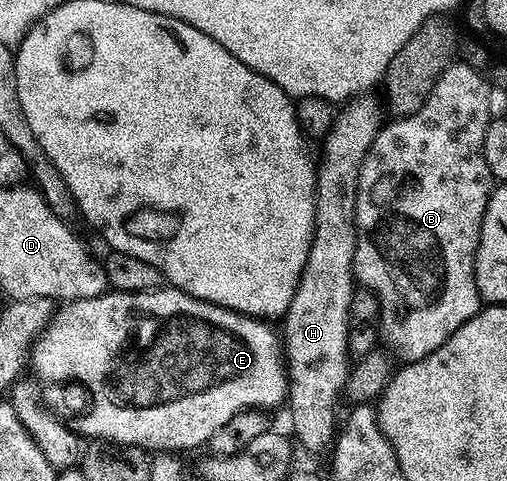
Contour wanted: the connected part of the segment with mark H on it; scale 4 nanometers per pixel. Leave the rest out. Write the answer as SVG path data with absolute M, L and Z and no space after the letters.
M367 92L362 96L356 96L346 103L336 113L335 123L332 124L331 130L327 133L327 137L322 139L321 146L323 146L323 159L318 159L317 169L315 171L315 235L311 241L311 247L309 248L309 256L307 257L307 263L305 268L301 272L301 280L297 284L297 292L293 296L293 300L289 304L287 313L283 315L281 319L281 325L283 325L283 334L281 330L281 350L285 355L285 373L287 381L289 383L289 403L291 402L291 426L295 429L293 438L296 443L299 442L307 450L323 450L332 445L337 437L337 422L335 426L335 400L340 398L341 393L344 391L347 375L349 373L349 347L347 344L347 332L351 324L353 317L353 311L351 311L351 297L354 296L355 290L357 291L357 283L353 277L353 267L355 264L355 201L357 200L357 184L359 183L359 169L361 164L365 160L365 156L369 152L369 148L373 144L373 140L379 135L379 131L383 129L385 125L385 117L383 118L383 110L385 114L385 106L382 101L379 102L374 98L374 93Z

